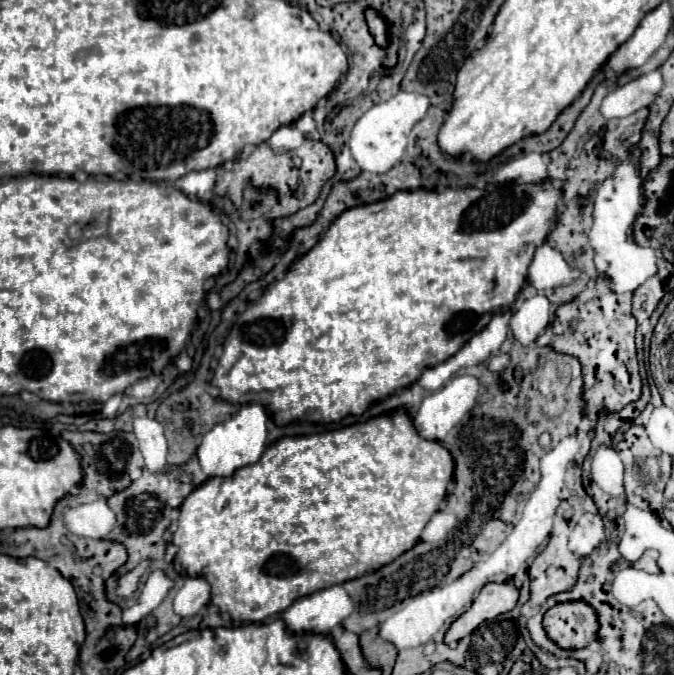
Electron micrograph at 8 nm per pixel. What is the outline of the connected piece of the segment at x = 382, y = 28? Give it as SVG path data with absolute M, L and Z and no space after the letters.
M366 10L366 20L368 20L370 32L372 32L376 44L386 46L388 44L388 24L384 22L384 18L380 18L376 10Z

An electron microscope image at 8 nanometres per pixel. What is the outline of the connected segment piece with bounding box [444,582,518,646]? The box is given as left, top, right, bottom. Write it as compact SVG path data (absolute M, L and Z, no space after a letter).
M512 582L486 584L472 602L472 606L450 624L448 632L444 634L444 644L456 646L458 640L468 636L482 622L492 620L504 612L510 612L516 606L516 600L518 600L518 590Z

